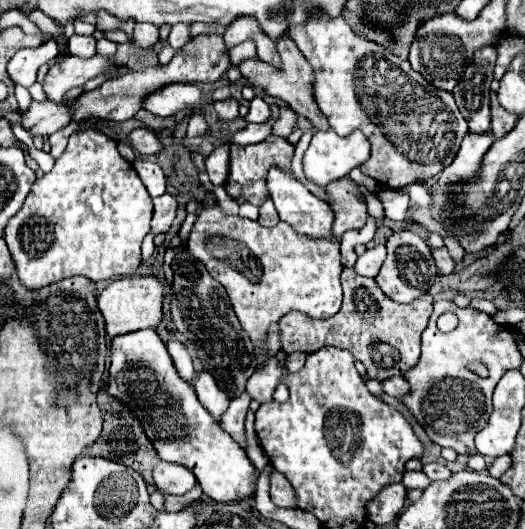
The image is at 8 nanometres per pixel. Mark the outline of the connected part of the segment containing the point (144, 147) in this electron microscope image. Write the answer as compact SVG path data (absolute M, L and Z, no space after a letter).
M136 128L128 134L128 144L140 154L156 154L162 150L162 144L156 140L156 134L146 128Z

